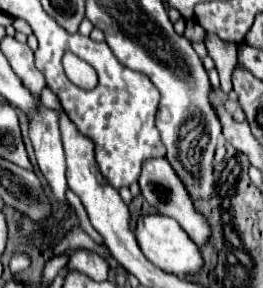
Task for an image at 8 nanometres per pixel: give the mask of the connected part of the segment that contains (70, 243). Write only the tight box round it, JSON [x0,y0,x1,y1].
[53,226,111,260]

